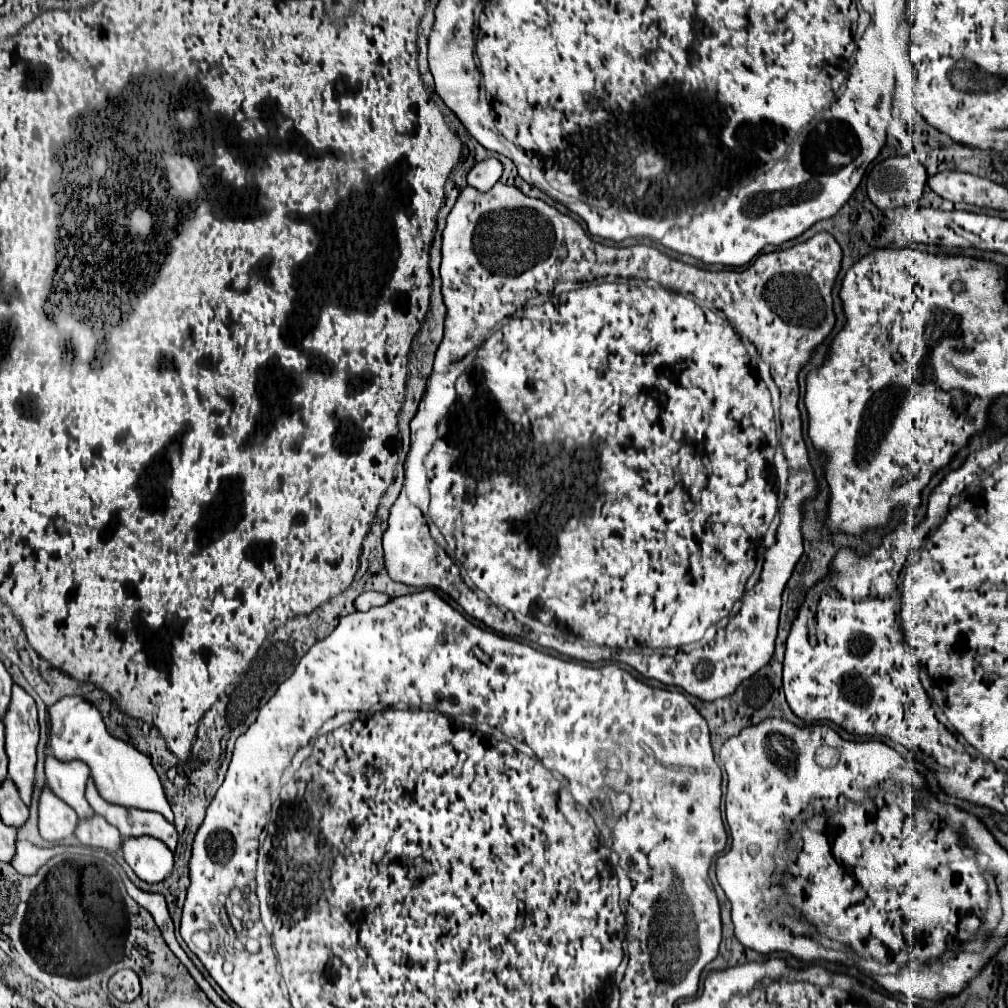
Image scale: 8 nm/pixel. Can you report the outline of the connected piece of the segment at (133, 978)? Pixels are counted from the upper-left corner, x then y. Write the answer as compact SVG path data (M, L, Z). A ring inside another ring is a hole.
M118 970L110 982L108 982L110 992L122 1000L122 1002L132 1002L140 994L140 980L134 970Z

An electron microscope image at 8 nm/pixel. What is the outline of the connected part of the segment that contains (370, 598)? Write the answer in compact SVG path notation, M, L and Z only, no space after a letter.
M364 592L364 594L360 594L360 596L354 600L354 608L360 610L360 612L366 612L366 610L370 610L370 608L374 608L374 606L386 604L388 600L390 600L390 598L388 598L386 594L382 594L382 592Z

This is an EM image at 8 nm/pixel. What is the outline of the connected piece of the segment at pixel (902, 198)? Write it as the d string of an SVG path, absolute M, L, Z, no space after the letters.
M894 156L868 174L868 198L880 210L908 206L920 200L928 182L926 168L912 156Z

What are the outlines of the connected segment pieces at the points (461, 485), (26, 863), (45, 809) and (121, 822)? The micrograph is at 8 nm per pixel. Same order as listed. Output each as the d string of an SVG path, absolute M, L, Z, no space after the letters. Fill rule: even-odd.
M496 182L496 186L494 186L494 188L492 188L492 190L488 190L488 192L478 192L478 190L476 190L476 188L472 188L472 186L468 186L468 188L464 188L464 190L462 190L462 194L460 194L460 196L458 196L458 200L456 200L456 204L454 204L454 208L452 208L452 212L450 212L450 216L448 216L448 220L446 220L446 226L445 226L445 228L444 228L444 242L442 242L442 264L440 264L440 276L442 276L442 294L444 294L444 304L446 304L446 308L448 308L448 314L446 314L446 326L444 326L444 338L442 338L442 342L440 342L440 344L438 344L438 350L436 350L436 360L434 360L434 364L436 364L436 372L446 372L446 370L448 370L448 366L450 366L450 364L452 364L452 362L456 362L456 360L460 360L460 358L464 358L464 356L466 356L466 354L468 354L468 352L470 352L470 350L474 350L474 348L476 348L476 346L478 346L478 344L480 344L480 342L482 342L482 344L480 344L480 348L478 348L478 352L476 352L476 358L474 358L474 364L472 364L472 370L466 370L466 372L464 372L464 374L460 374L460 378L458 378L458 380L456 380L456 394L458 394L458 396L456 396L456 402L454 402L454 406L452 406L452 410L450 410L450 414L448 414L448 416L446 416L446 418L444 418L444 422L442 422L442 424L440 424L440 436L438 436L438 440L436 440L436 442L434 442L434 446L432 446L432 450L430 450L430 452L428 452L428 456L426 456L426 458L424 458L424 466L426 466L426 476L428 476L428 484L430 484L430 510L428 510L428 514L430 514L430 518L432 518L432 520L434 520L434 524L433 524L433 523L432 523L432 522L431 522L431 521L429 521L429 520L428 520L428 526L426 526L426 520L424 520L424 514L422 514L422 512L420 512L420 510L418 510L418 508L416 508L416 506L414 506L414 504L412 504L412 502L410 502L410 500L408 500L408 498L406 498L406 496L398 496L398 500L396 500L396 502L394 502L394 504L392 504L392 508L390 508L390 518L388 518L388 528L386 528L386 530L384 530L384 536L382 536L382 548L384 548L384 568L386 568L386 572L388 572L388 576L390 576L390 578L392 578L392 580L396 580L396 582L402 582L402 584L408 584L408 586L414 586L414 588L438 588L438 590L442 590L442 592L446 592L446 594L448 594L448 596L450 596L450 598L452 598L452 600L456 600L456 602L458 602L458 604L460 604L460 606L462 606L462 608L464 608L464 610L466 610L466 612L468 612L468 614L470 614L470 616L472 616L472 618L478 618L478 620L480 620L480 622L484 622L484 624L486 624L486 626L490 626L490 628L492 628L492 630L494 630L494 632L502 632L502 634L506 634L506 636L518 636L518 637L522 637L522 638L526 638L526 640L530 640L530 642L538 642L538 644L539 644L539 645L540 645L540 646L541 646L541 647L543 647L543 648L547 648L547 649L553 649L553 650L555 650L555 651L557 651L557 652L558 652L558 653L560 653L560 654L566 654L566 656L570 656L570 658L574 658L574 659L576 659L576 660L580 660L580 661L582 661L582 660L583 660L583 661L586 661L586 662L596 662L596 661L601 661L601 660L617 660L617 661L619 661L619 662L623 662L623 663L625 663L625 664L629 664L629 666L632 666L632 668L636 668L636 670L638 670L638 672L640 672L640 674L641 674L641 675L642 675L642 676L646 676L646 679L654 679L654 680L658 680L658 682L662 682L662 684L666 684L666 686L678 686L678 688L682 688L682 690L686 690L686 692L688 692L688 694L692 694L692 696L696 696L696 698L700 698L700 700L706 700L706 702L712 702L712 700L718 700L718 698L726 698L726 696L730 696L730 694L732 694L732 692L734 692L734 690L736 690L736 688L738 688L738 684L740 684L740 682L742 682L742 680L744 680L744 678L748 678L748 676L752 676L752 674L754 674L754 672L758 672L758 670L760 670L760 668L762 668L762 666L766 666L766 664L768 664L768 660L770 660L770 658L772 658L772 654L774 654L774 642L776 642L776 632L778 632L778 616L780 616L780 596L782 596L782 590L784 590L784 586L786 586L786 582L788 582L788 578L790 578L790 574L792 574L792 570L794 570L794 566L796 566L796 562L798 562L798 560L800 560L800 556L802 556L802 552L804 552L804 538L802 538L802 518L804 518L804 512L802 512L802 506L804 506L804 502L806 502L806 500L810 500L810 498L814 498L814 496L816 496L816 494L818 494L818 482L816 482L816 476L814 476L814 470L812 470L812 466L810 466L810 458L808 458L808 448L806 448L806 442L804 442L804 438L802 438L802 418L800 418L800 410L798 410L798 396L800 396L800 386L798 386L798 372L800 372L800 370L802 370L802 366L804 366L804 364L808 364L808 362L810 362L810 358L812 358L812 354L814 354L814 350L816 350L816 348L818 348L818 346L820 346L820 344L822 344L822 342L824 342L824 340L826 340L826 336L828 336L828 334L830 334L830 332L832 332L832 328L834 328L834 324L836 324L836 314L834 314L834 300L832 300L832 288L834 288L834 284L836 284L836 276L838 276L838 272L840 272L840 264L842 264L842 248L840 248L840 244L838 244L838 242L836 242L836 240L834 240L834 236L832 236L832 234L828 234L828 232L818 232L818 234L816 234L816 236L812 236L812 238L810 238L810 240L806 240L806 242L802 242L802 244L794 244L794 246L792 246L792 248L788 248L788 250L774 250L774 252L768 252L768 254L760 254L760 256L758 256L758 258L756 258L756 260L754 260L754 262L752 262L752 264L750 264L750 266L748 266L748 268L744 268L744 270L722 270L722 272L710 272L710 270L707 270L707 269L705 269L705 268L704 268L704 267L705 267L705 265L706 265L706 266L707 266L707 265L722 265L722 266L725 266L725 267L732 267L732 268L734 268L734 267L735 267L735 268L736 268L736 267L741 267L741 266L726 266L726 264L704 264L704 262L700 262L700 260L696 260L696 258L692 258L692 256L686 256L686 254L678 254L678 252L674 252L674 250L670 250L670 248L668 248L668 246L664 246L664 234L666 234L666 232L668 232L668 230L670 230L670 228L672 228L672 226L684 226L684 224L688 224L688 218L684 218L684 216L682 216L682 206L680 206L680 216L676 216L676 218L672 218L672 220L654 220L654 218L650 218L650 216L640 216L640 214L636 214L636 212L634 212L634 214L632 214L632 212L626 212L626 209L625 209L625 208L623 208L623 207L622 207L622 208L620 208L620 210L622 210L622 214L620 214L620 216L622 216L622 218L624 218L624 222L626 222L626 224L628 224L628 232L630 232L630 236L628 236L628 238L624 238L624 240L625 240L625 239L629 239L629 238L636 238L636 239L643 239L643 238L645 238L645 239L655 239L655 240L638 240L638 241L637 241L637 242L635 242L635 244L634 244L634 245L630 245L630 244L629 244L629 246L628 246L628 248L612 248L612 246L604 246L604 244L600 244L600 242L594 242L594 240L592 240L592 238L588 238L588 234L586 234L586 232L584 232L584 228L582 228L582 226L580 226L580 224L578 224L578 222L576 222L576 220L574 220L574 218L570 218L570 216L568 216L568 214L562 214L562 212L558 212L558 210L556 210L556 208L554 208L554 206L550 206L550 204L546 204L546 202L544 202L544 200L538 200L538 198L528 198L528 196L524 196L524 194L522 194L522 192L520 192L520 190L518 190L518 188L516 188L516 186L506 186L506 184L502 184L502 182ZM564 281L571 281L571 282L575 282L575 283L582 283L582 284L581 284L581 288L578 288L578 290L572 290L572 292L564 292L564 294L560 294L560 296L550 296L550 300L548 300L548 302L544 302L544 304L534 304L534 306L526 306L526 300L528 300L528 298L533 298L533 297L535 297L535 296L536 296L536 295L539 295L539 294L543 294L543 293L545 293L545 294L547 294L547 295L552 295L552 294L553 294L553 290L554 290L554 286L556 286L556 284L558 284L558 282L564 282ZM518 308L524 308L524 314L522 314L522 318L510 318L510 320L508 320L508 322L506 322L506 324L504 324L504 326L502 326L502 328L500 328L500 330L498 330L498 332L494 332L494 334L492 334L492 336L490 336L490 338L488 338L488 334L490 334L490 330L492 330L492 328L494 328L494 326L496 326L496 324L498 324L498 322L500 322L500 318L504 318L504 316L512 316L512 314L514 314L514 312L516 312L516 310L518 310ZM780 414L782 414L782 436L784 436L784 455L783 455L783 450L782 450L782 441L781 441L781 439L780 439L780 438L779 438L779 439L778 439L778 434L779 434L779 424L778 424L778 423L781 423L781 422L780 422ZM764 528L766 528L766 530L767 530L767 532L766 532L766 534L765 534L765 535L764 535L764 538L763 538L763 543L764 543L764 545L765 545L765 548L764 548L764 550L763 550L763 551L761 551L761 552L760 552L760 554L759 554L759 555L758 555L758 544L760 544L760 542L762 542L762 534L764 534ZM446 542L448 542L448 548L450 548L450 550L452 550L452 552L454 552L454 557L452 557L452 556L451 556L451 555L449 555L449 554L448 554L448 553L447 553L447 552L444 552L444 550L442 550L442 548L443 548L443 549L446 549L446 547L447 547L447 543L446 543ZM460 565L461 565L461 568L465 568L465 570L466 570L466 572L467 572L467 580L464 580L464 579L463 579L463 577L462 577L462 575L461 575L461 569L460 569L460 568L459 568L459 566L460 566ZM730 610L732 610L732 611L731 611L731 615L730 615L730 616L731 616L731 617L733 617L733 616L734 616L734 618L732 618L732 620L730 620L730 622L728 622L728 626L726 626L726 628L720 628L720 630L719 630L719 629L716 629L716 628L715 628L715 625L716 625L716 624L717 624L717 623L718 623L718 622L720 622L720 620L722 620L722 618L724 618L724 616L728 616L728 614L730 614Z
M18 842L16 858L12 860L12 866L24 876L34 876L56 854L60 854L58 848L38 848L38 846L32 846L30 842Z
M44 786L42 796L40 796L40 810L38 810L38 826L40 826L40 836L48 842L58 842L64 838L70 838L76 830L78 816L58 800L58 796L52 796L50 788Z
M88 780L86 798L88 798L90 806L96 810L96 814L100 814L102 818L106 818L106 822L116 826L124 838L152 836L152 838L162 840L172 852L176 850L176 844L178 844L176 828L174 828L174 824L170 824L158 812L146 812L146 810L136 810L136 808L120 808L120 806L108 804L106 800L102 800L102 796L94 788L92 780Z

